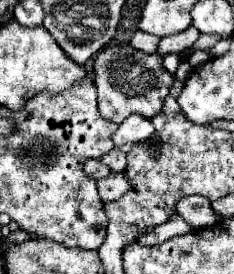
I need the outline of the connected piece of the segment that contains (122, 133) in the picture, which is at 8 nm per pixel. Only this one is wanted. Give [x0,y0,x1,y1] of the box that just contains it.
[112,116,152,148]

